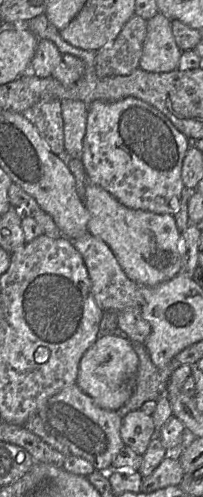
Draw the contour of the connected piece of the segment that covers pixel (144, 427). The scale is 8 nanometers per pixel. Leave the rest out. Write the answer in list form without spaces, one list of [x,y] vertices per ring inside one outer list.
[[[140,409],[127,413],[122,418],[120,435],[126,446],[143,455],[151,439],[157,435],[152,415]]]

